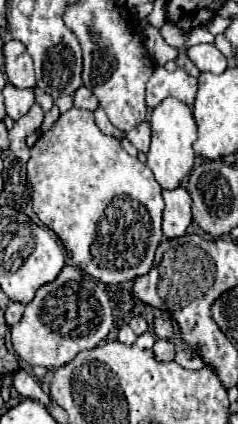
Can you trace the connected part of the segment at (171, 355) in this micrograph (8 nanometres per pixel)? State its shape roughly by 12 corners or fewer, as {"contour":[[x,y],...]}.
{"contour":[[157,339],[153,351],[157,361],[173,361],[175,345]]}

